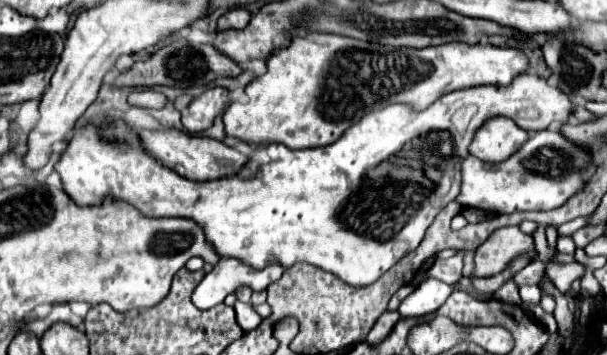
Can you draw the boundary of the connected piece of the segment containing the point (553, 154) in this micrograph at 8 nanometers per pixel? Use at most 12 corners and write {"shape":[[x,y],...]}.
{"shape":[[560,130],[502,164],[462,162],[460,206],[554,210],[590,164]]}

